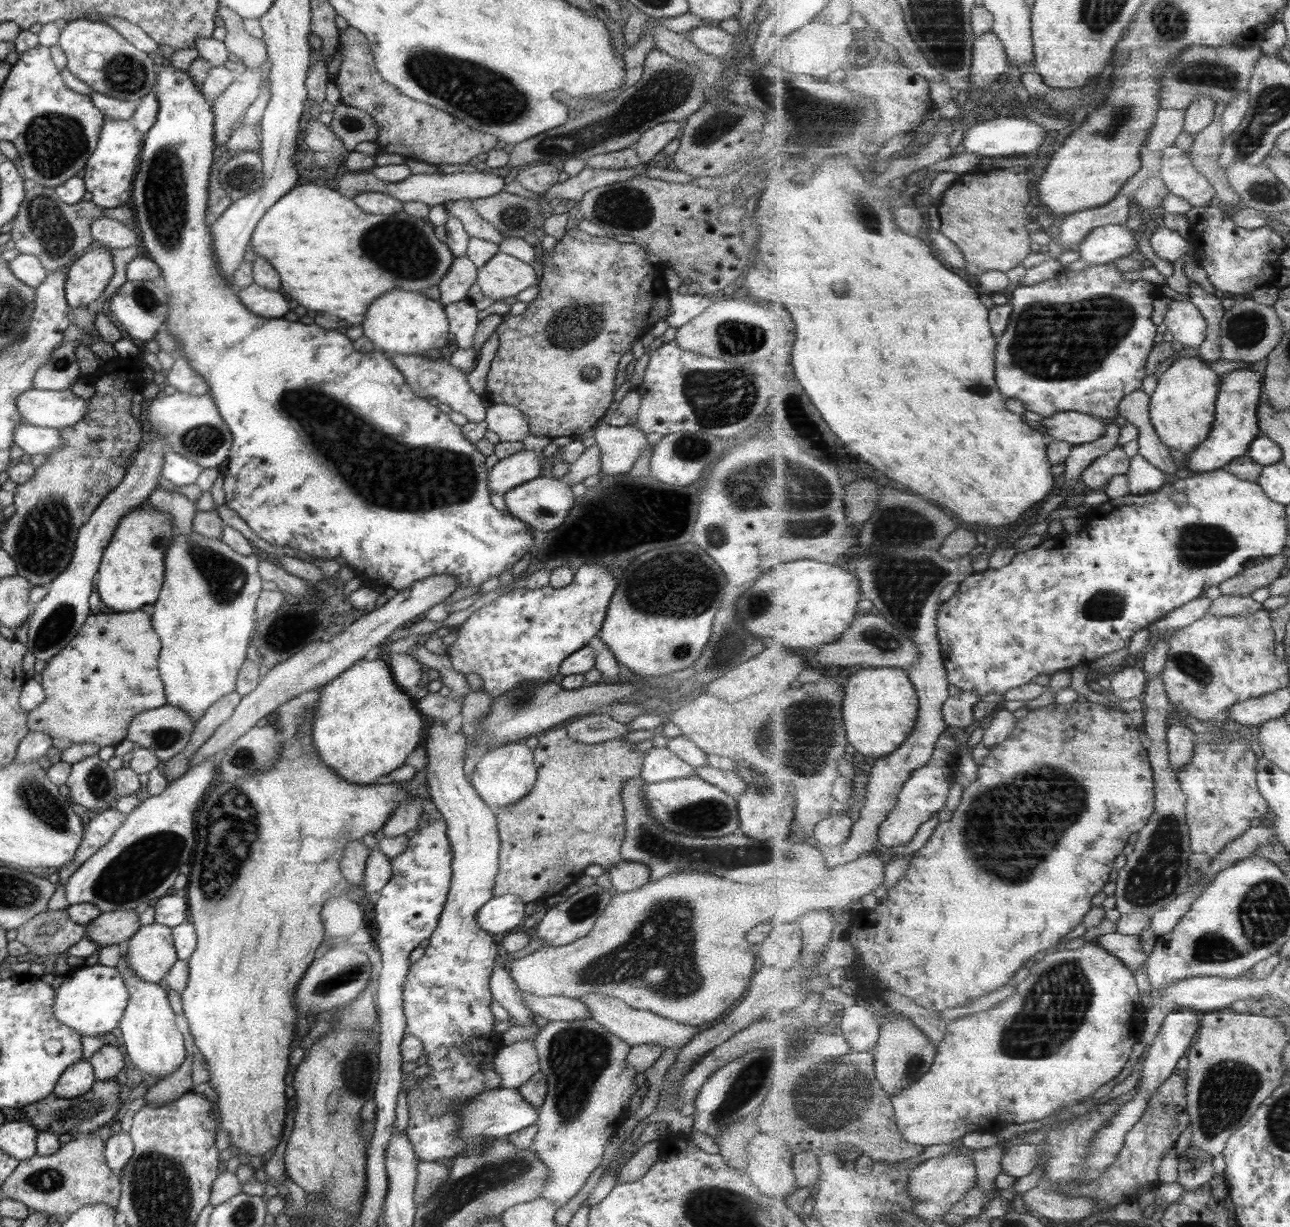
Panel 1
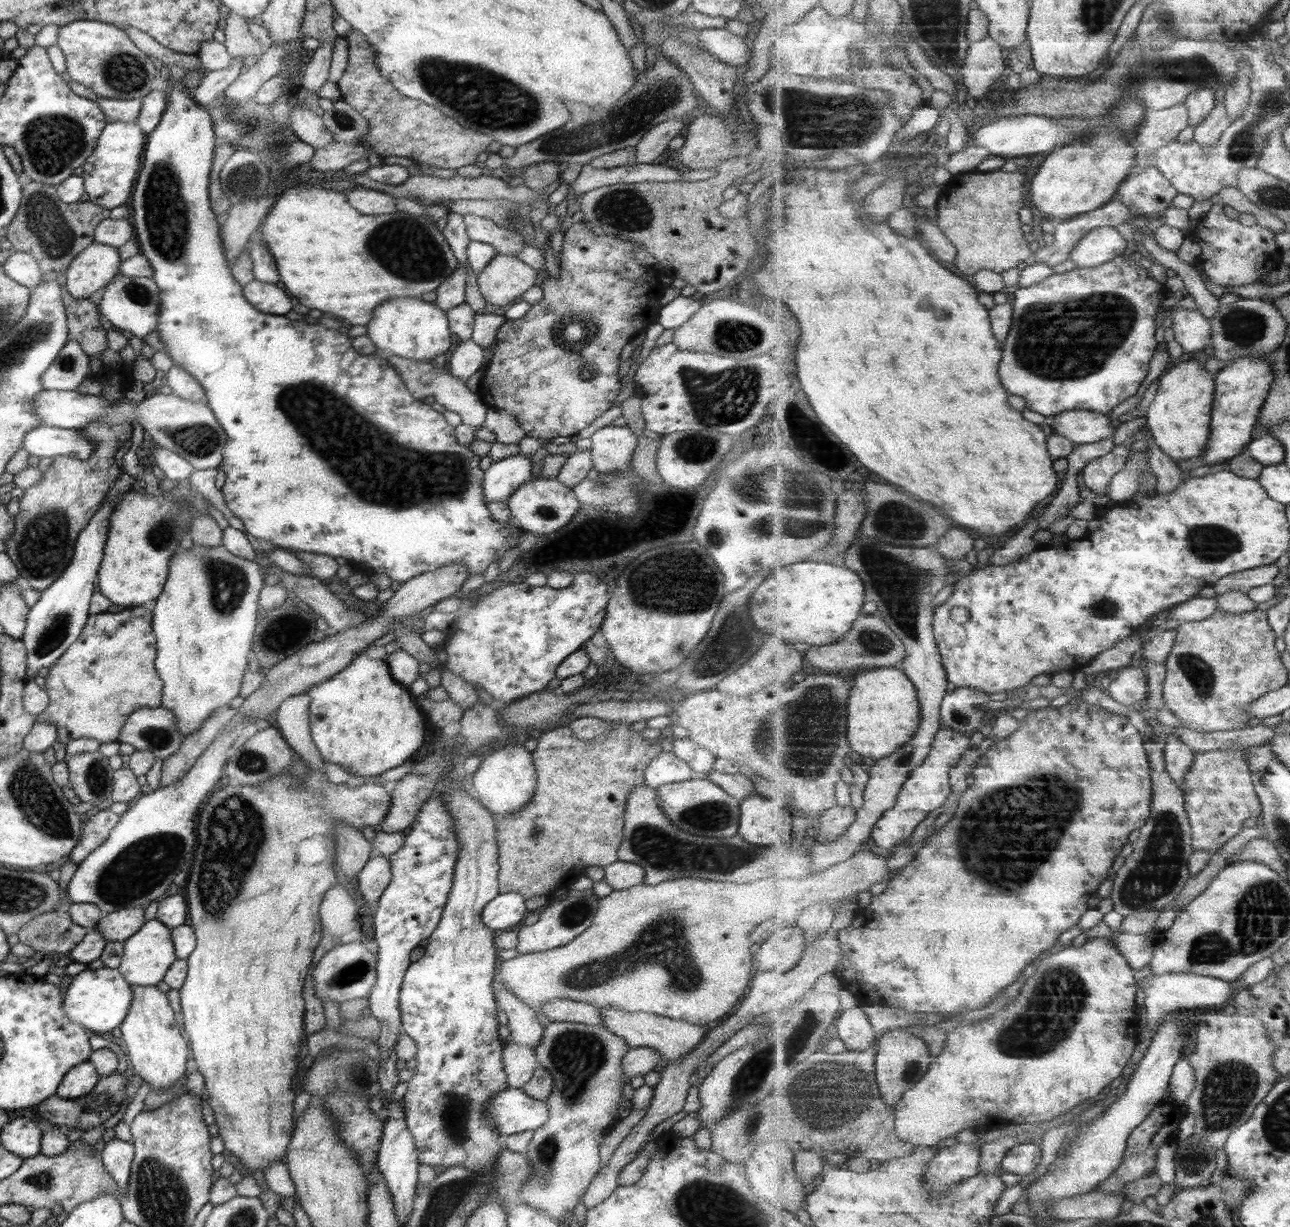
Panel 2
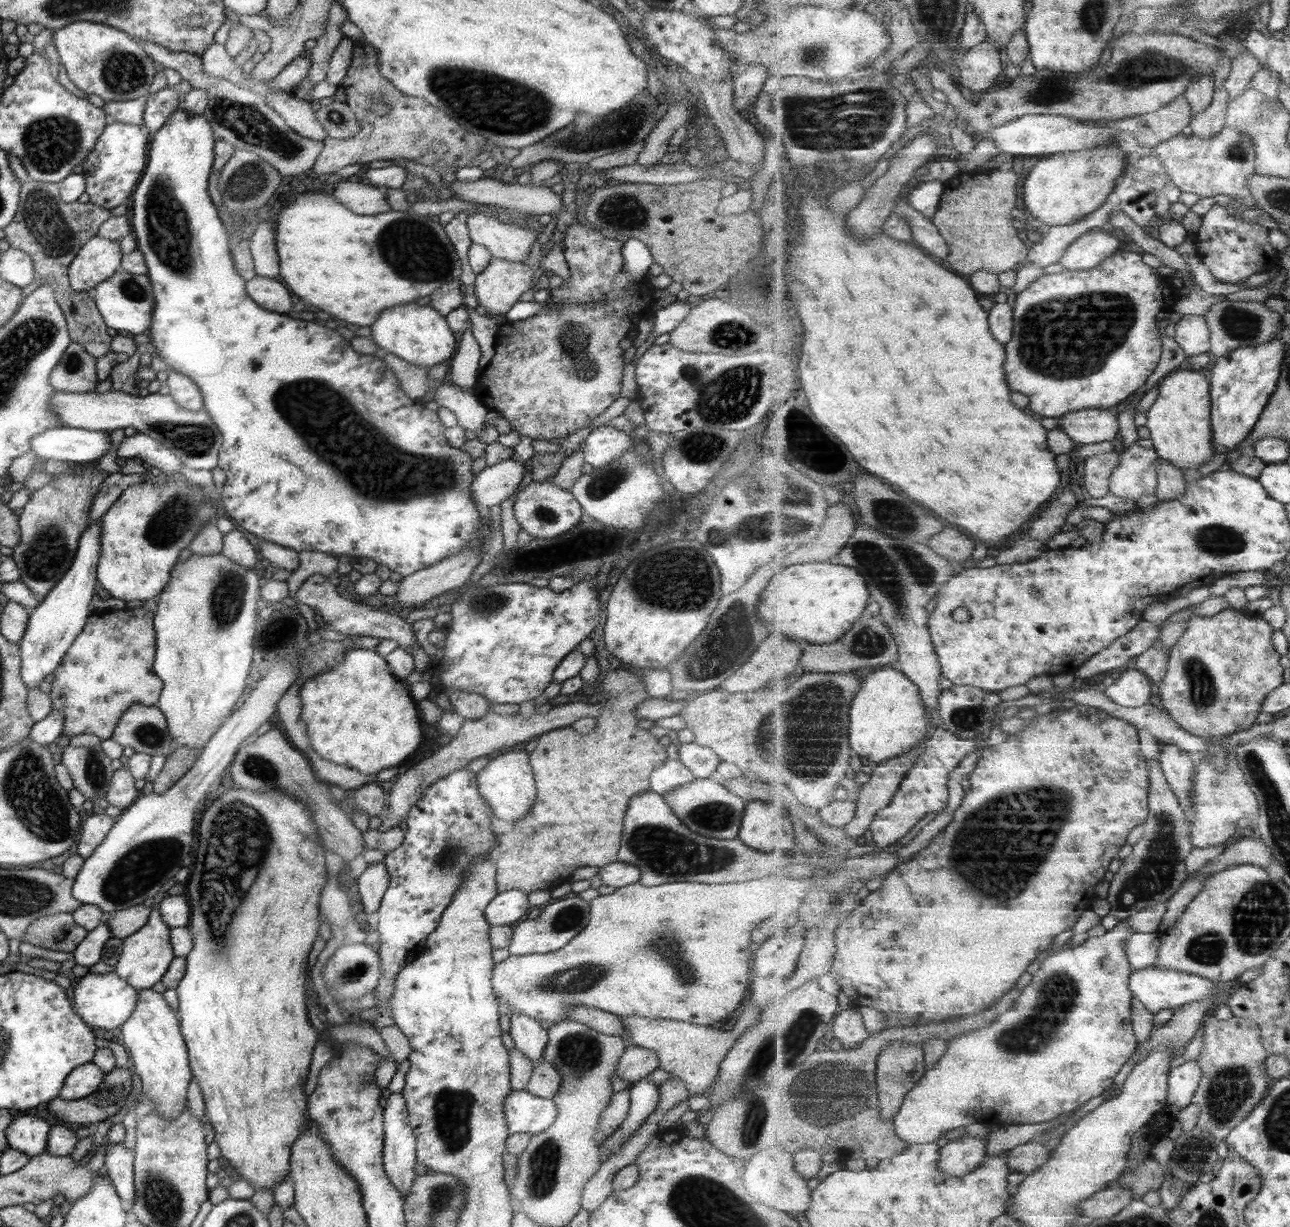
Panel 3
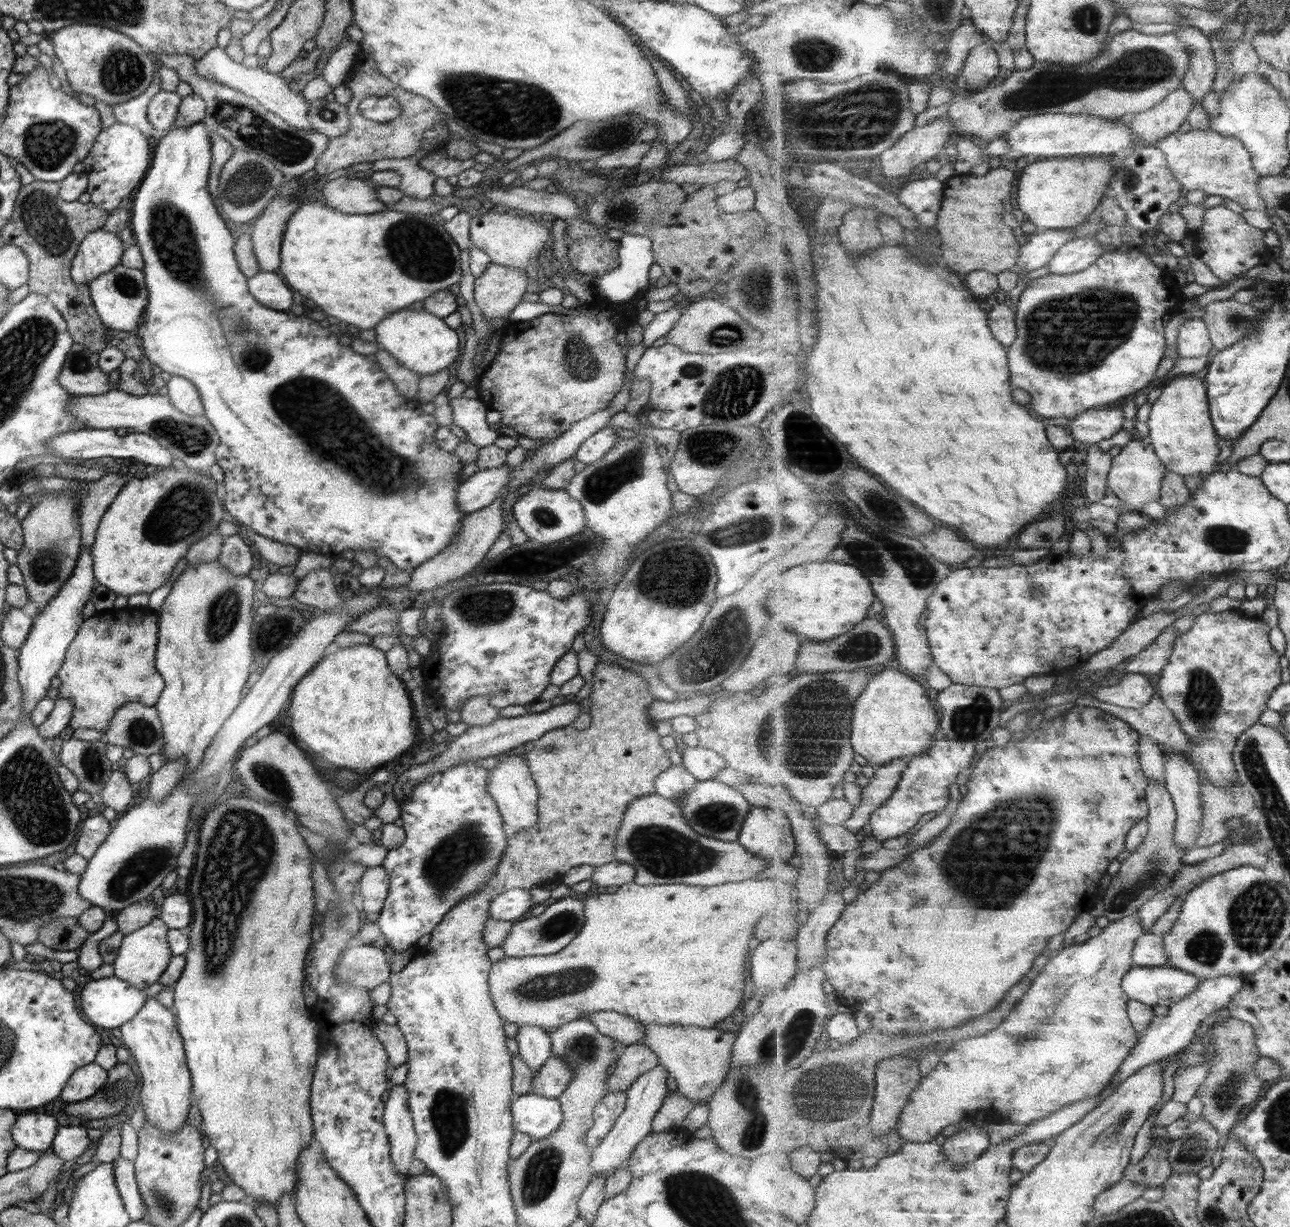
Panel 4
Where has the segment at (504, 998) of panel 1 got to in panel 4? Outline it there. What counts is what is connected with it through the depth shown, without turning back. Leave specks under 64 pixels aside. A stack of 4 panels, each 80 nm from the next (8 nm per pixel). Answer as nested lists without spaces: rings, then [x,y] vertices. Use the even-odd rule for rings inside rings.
[[[518,1024],[514,1034],[518,1056],[535,1074],[546,1058],[551,1057],[549,1035],[541,1027]]]

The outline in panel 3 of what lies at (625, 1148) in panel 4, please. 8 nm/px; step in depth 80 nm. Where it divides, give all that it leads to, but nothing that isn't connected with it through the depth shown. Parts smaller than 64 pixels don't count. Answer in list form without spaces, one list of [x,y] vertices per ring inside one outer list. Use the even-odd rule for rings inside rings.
[[[645,1078],[631,1084],[628,1091],[630,1094],[628,1115],[611,1134],[612,1138],[609,1141],[611,1145],[609,1145],[606,1159],[633,1134],[635,1129],[643,1124],[643,1120],[652,1110],[655,1110],[658,1103],[658,1085],[653,1085]]]

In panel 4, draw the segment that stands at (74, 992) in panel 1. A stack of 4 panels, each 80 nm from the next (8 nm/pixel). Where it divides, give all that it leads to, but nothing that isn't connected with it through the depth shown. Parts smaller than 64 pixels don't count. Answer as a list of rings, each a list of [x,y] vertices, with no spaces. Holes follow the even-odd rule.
[[[115,976],[90,979],[79,992],[77,1008],[91,1025],[120,1027],[142,1007],[145,993]]]

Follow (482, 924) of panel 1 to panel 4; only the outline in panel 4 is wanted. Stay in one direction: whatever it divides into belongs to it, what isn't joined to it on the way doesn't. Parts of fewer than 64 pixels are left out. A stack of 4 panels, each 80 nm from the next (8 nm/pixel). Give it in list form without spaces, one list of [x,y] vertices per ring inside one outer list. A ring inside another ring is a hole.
[[[522,888],[505,890],[490,902],[488,918],[501,922],[518,921],[533,906],[535,905],[527,890]]]

